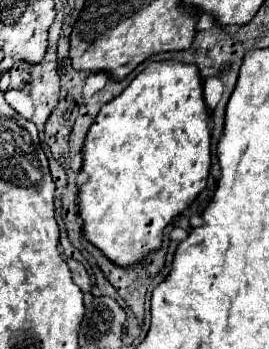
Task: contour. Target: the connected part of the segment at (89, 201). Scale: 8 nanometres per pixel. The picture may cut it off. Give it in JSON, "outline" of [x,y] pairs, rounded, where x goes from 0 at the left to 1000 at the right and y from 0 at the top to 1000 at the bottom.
{"outline":[[[572,175],[558,181],[424,289],[409,289],[401,301],[379,307],[379,318],[364,324],[349,358],[335,364],[320,398],[312,398],[312,421],[305,421],[305,484],[327,501],[327,519],[312,530],[297,530],[290,542],[290,616],[305,622],[305,662],[312,679],[357,708],[372,713],[424,759],[439,765],[498,765],[520,754],[520,742],[535,748],[565,719],[587,719],[602,708],[602,673],[617,645],[669,616],[729,564],[736,553],[766,536],[773,519],[773,490],[781,490],[781,330],[758,295],[758,272],[751,272],[751,226],[729,203],[729,192],[699,192],[684,181],[662,175]]]}

